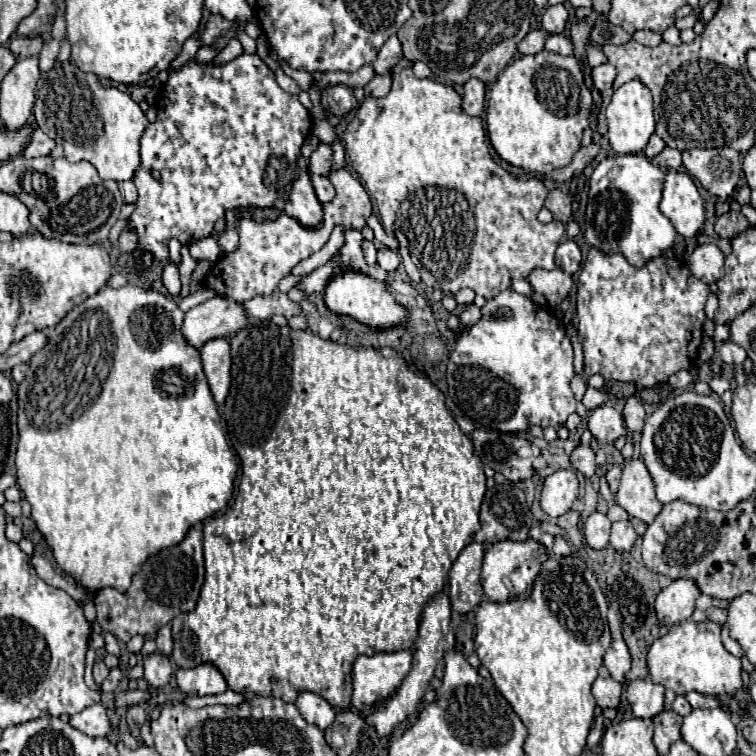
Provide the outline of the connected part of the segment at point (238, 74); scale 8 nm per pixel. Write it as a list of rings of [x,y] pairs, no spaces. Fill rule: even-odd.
[[[242,53],[240,59],[234,59],[226,65],[220,67],[212,67],[212,65],[198,65],[194,59],[190,63],[186,63],[180,71],[172,71],[164,89],[162,89],[162,97],[160,97],[160,111],[158,111],[158,119],[154,123],[150,123],[142,135],[142,167],[136,171],[134,183],[138,189],[138,201],[136,201],[136,209],[130,215],[128,221],[128,231],[132,231],[138,237],[138,249],[148,251],[154,255],[154,259],[158,261],[166,261],[168,259],[168,241],[170,239],[178,239],[182,245],[190,245],[194,241],[200,241],[204,237],[208,237],[214,229],[214,223],[224,217],[224,211],[228,209],[238,209],[238,207],[276,207],[278,211],[290,215],[292,219],[296,219],[302,227],[308,229],[316,229],[322,221],[322,203],[318,201],[312,181],[310,181],[310,171],[308,171],[308,161],[302,157],[300,147],[304,143],[304,139],[310,135],[312,131],[312,117],[308,115],[308,109],[298,101],[296,95],[286,93],[274,77],[274,71],[268,71],[266,63],[258,57],[258,55],[248,55]],[[150,171],[158,171],[162,175],[162,181],[156,181]]]

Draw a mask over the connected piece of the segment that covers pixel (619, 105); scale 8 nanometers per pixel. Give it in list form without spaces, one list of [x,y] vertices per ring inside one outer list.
[[[640,81],[624,83],[620,89],[614,91],[612,101],[606,109],[608,119],[608,133],[606,139],[610,141],[610,147],[616,153],[640,153],[650,135],[654,133],[654,117],[652,117],[652,95],[650,89]]]

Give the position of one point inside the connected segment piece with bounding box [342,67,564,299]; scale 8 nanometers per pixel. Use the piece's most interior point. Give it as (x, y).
(426, 163)

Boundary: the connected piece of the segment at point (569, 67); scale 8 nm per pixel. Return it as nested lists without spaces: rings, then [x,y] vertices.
[[[540,51],[536,55],[524,55],[514,59],[496,79],[490,89],[490,101],[486,109],[486,127],[488,137],[496,153],[514,167],[524,171],[546,175],[556,167],[566,167],[574,153],[580,149],[582,133],[588,127],[592,107],[592,95],[584,85],[584,77],[578,61],[570,57],[562,57],[550,51]]]

